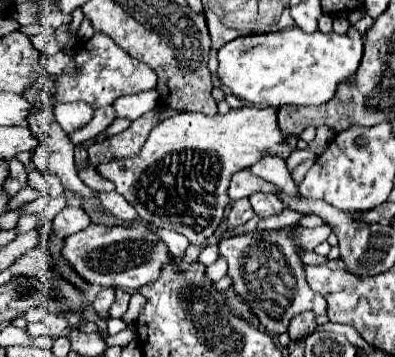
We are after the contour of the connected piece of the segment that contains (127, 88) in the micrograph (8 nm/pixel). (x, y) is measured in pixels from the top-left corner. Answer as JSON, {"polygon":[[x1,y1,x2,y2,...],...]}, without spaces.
{"polygon":[[99,31,91,39,75,45,73,61,75,73,55,77,55,99,59,103,85,101,93,109,109,107,117,97,149,91,157,83,157,75,149,65,143,65,143,61,133,59,129,53,119,49,115,41,111,41,111,37]]}

